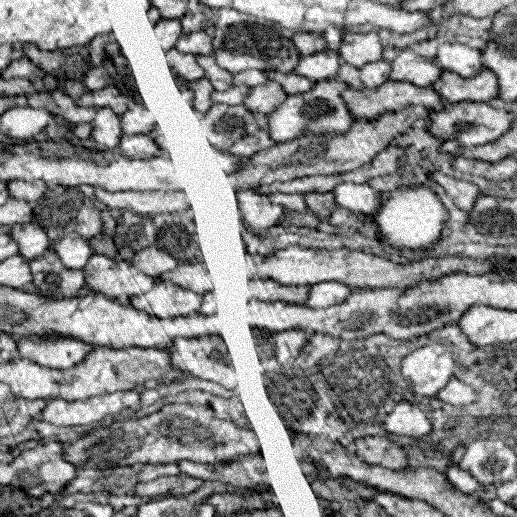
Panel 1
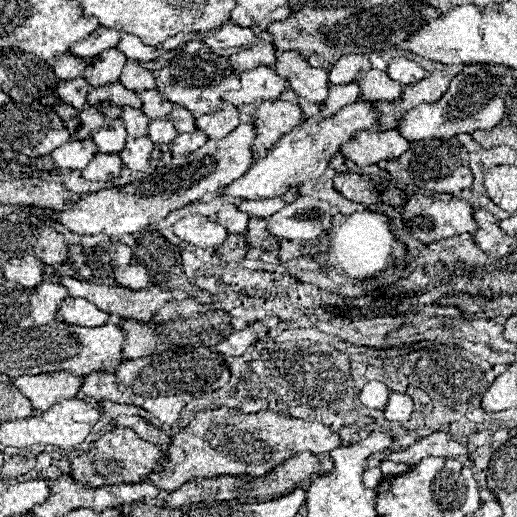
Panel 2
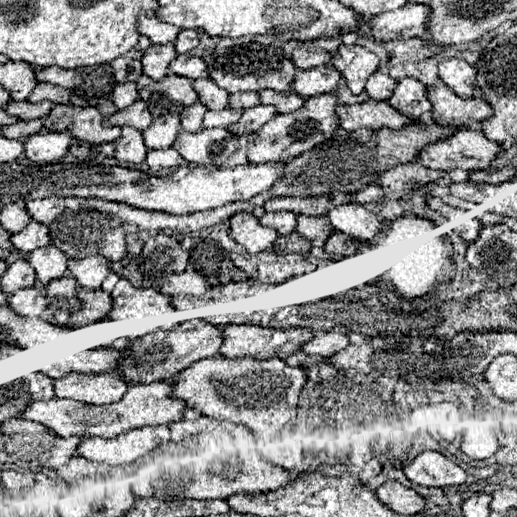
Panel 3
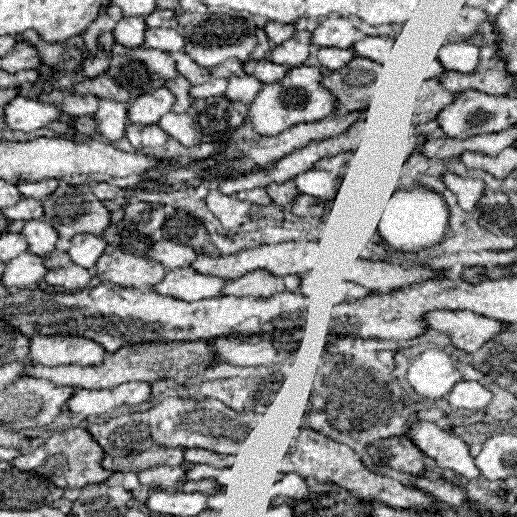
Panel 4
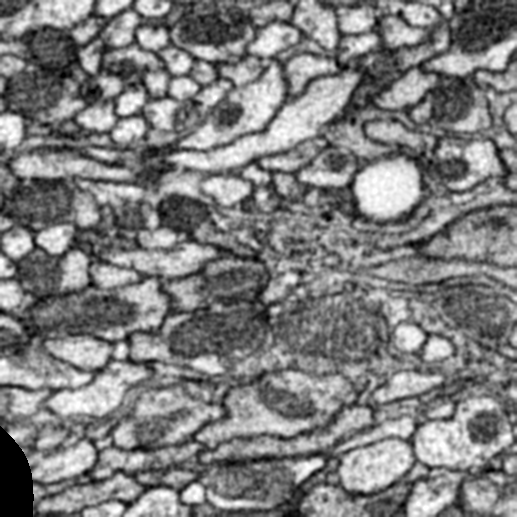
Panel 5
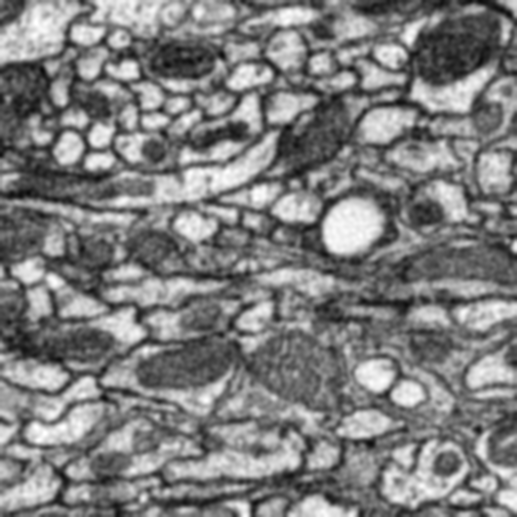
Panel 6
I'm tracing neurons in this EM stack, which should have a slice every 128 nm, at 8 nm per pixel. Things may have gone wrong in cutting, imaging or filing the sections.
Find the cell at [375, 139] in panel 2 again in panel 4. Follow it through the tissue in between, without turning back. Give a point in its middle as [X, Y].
[472, 113]

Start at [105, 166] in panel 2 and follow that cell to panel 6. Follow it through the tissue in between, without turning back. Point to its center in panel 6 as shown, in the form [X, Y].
[98, 164]

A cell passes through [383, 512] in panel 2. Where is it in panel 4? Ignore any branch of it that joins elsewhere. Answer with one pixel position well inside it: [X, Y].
[503, 457]

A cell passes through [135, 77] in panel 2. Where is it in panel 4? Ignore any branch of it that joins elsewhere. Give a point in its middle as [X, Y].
[168, 40]

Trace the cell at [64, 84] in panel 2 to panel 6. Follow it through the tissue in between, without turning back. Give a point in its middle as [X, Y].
[59, 91]

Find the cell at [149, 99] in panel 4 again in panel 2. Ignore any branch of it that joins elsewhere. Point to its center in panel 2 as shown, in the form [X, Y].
[112, 138]

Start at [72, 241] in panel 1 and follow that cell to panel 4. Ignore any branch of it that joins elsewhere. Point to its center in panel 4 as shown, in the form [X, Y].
[86, 250]

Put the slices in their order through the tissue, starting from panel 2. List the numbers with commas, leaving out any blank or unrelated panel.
2, 5, 6, 3, 1, 4

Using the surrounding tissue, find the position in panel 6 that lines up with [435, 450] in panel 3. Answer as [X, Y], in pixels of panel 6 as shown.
[372, 406]

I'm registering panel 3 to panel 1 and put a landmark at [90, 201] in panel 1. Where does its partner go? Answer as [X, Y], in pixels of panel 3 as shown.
[124, 222]

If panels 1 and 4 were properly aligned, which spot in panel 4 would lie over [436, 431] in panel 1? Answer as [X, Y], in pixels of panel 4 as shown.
[442, 430]

